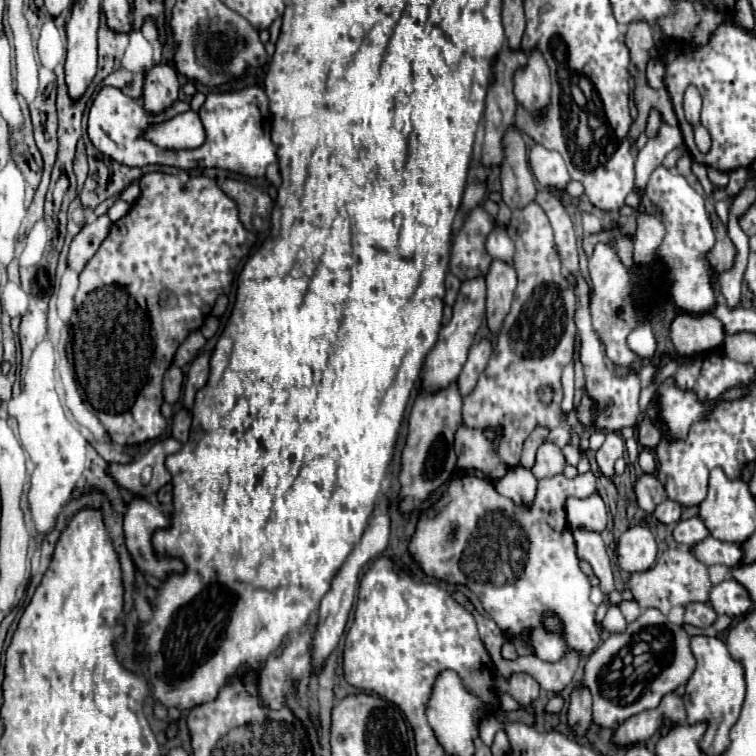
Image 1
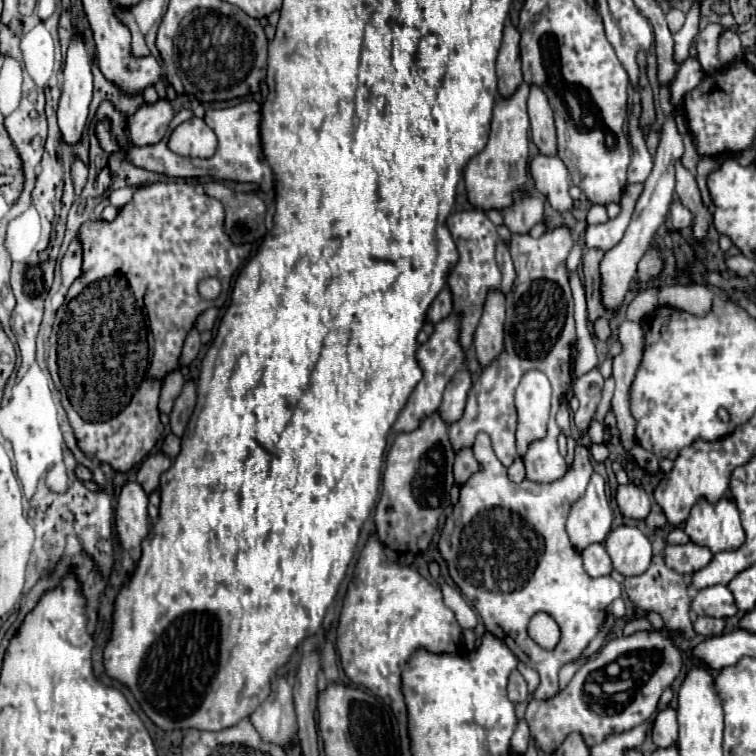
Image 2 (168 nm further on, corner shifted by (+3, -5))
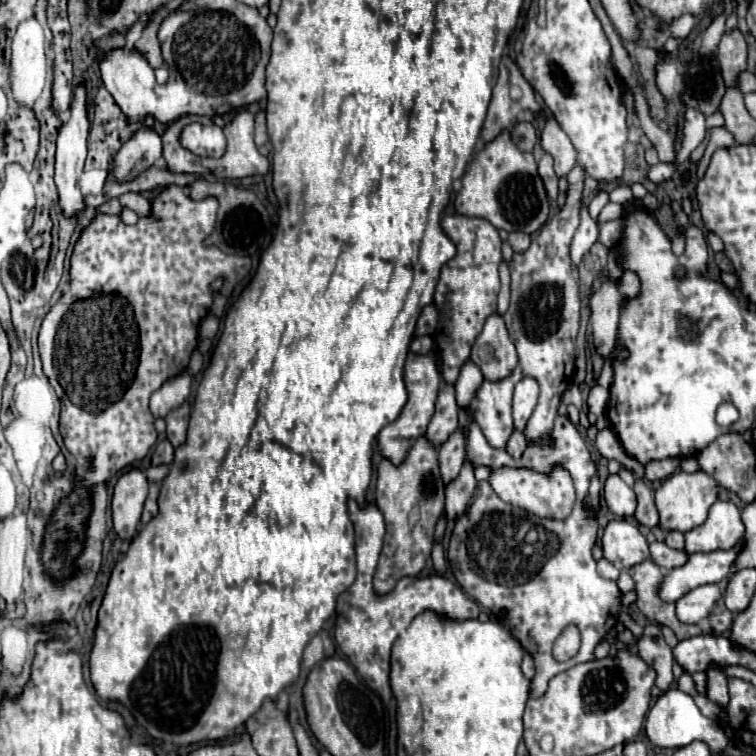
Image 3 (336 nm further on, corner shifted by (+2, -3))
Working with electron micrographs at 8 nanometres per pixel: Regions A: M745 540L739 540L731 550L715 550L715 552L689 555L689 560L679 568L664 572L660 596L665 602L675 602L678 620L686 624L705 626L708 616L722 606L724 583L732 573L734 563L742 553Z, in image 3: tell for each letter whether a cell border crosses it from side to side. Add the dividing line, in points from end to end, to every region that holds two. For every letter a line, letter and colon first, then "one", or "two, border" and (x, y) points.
A: two, border (723, 583), (715, 582), (698, 585), (690, 589), (675, 602)

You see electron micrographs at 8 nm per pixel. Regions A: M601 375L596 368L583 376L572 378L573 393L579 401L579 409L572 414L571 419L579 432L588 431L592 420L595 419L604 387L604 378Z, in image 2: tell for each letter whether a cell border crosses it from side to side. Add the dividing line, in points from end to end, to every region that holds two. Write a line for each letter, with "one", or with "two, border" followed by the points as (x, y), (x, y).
A: one

